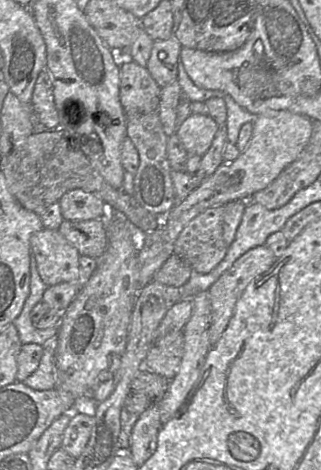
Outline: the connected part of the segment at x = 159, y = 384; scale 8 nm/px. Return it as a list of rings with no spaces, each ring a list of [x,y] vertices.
[[[144,367],[136,374],[120,413],[120,450],[128,451],[136,421],[147,409],[158,405],[169,389],[169,382]]]

